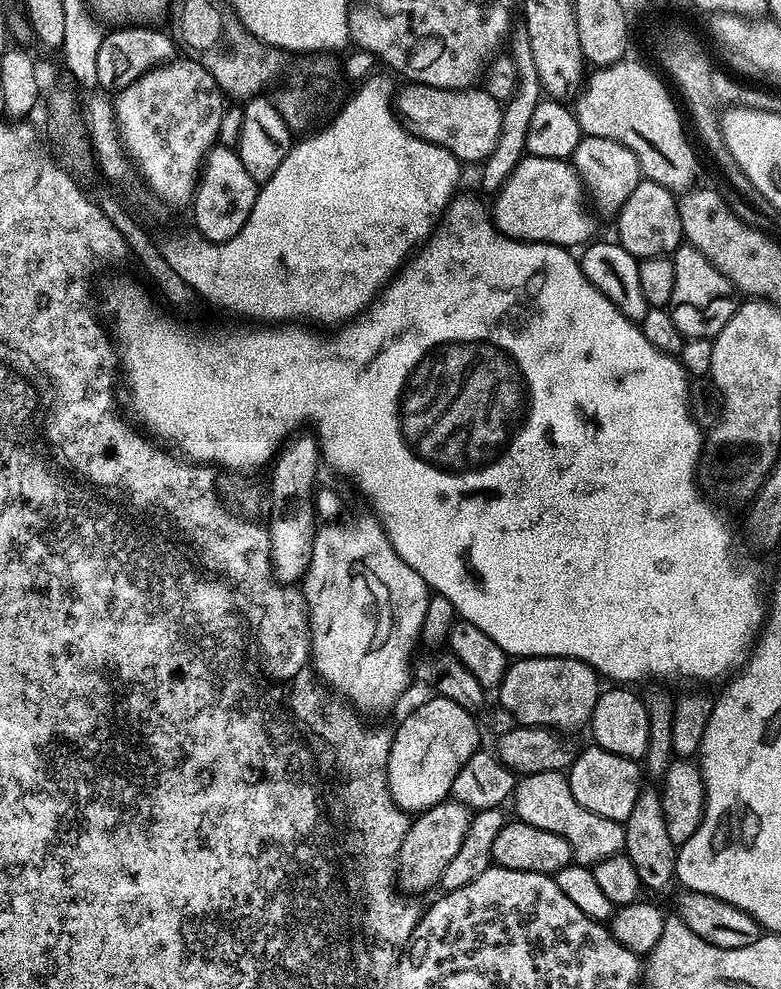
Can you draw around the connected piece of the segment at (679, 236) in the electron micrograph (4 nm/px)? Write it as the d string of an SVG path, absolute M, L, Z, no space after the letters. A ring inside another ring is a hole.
M644 178L638 186L634 186L634 194L626 198L626 202L618 209L616 220L616 232L618 242L624 249L637 258L645 256L668 256L675 253L681 244L685 243L684 231L682 230L682 218L678 214L678 200L671 188L662 186L658 182Z

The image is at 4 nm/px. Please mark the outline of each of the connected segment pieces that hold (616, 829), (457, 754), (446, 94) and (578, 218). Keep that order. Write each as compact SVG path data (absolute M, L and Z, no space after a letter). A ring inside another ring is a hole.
M530 772L519 777L514 793L515 815L538 830L550 830L570 842L577 864L595 866L624 852L624 824L602 818L581 806L570 794L570 782L564 772Z
M433 695L432 700L420 704L392 732L392 745L388 759L388 785L396 804L410 814L419 814L438 802L452 796L454 778L460 765L465 764L481 747L477 717L467 712L458 702L445 696Z
M409 83L404 93L399 93L396 104L403 123L416 135L450 150L465 165L483 162L494 150L502 130L501 101L495 100L479 87L435 88L425 84Z
M525 154L507 183L495 195L494 223L501 232L515 240L559 244L561 248L572 250L575 244L587 245L597 235L596 220L584 205L584 194L585 181L568 160Z

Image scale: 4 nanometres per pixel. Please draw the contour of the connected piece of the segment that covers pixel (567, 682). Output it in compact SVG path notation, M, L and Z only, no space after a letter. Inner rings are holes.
M521 656L513 659L505 670L504 680L498 687L499 707L510 710L517 722L524 726L539 726L553 730L576 728L579 724L587 725L592 718L592 711L602 691L601 677L586 662L573 656Z

